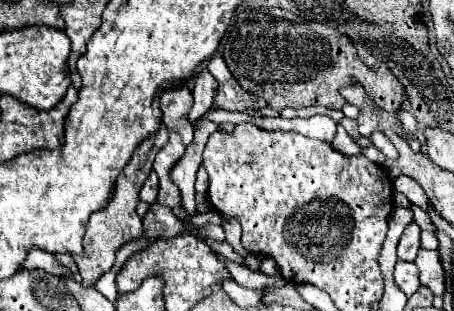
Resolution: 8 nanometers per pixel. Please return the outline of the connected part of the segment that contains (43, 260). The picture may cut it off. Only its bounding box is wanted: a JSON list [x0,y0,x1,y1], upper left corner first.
[24,249,70,277]

